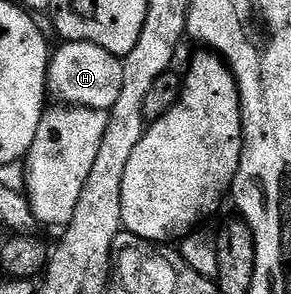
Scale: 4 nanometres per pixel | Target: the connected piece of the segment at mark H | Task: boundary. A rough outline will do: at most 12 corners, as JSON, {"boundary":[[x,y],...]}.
{"boundary":[[88,42],[53,49],[48,88],[66,106],[108,110],[122,60]]}

